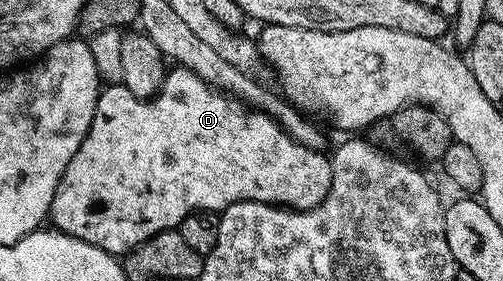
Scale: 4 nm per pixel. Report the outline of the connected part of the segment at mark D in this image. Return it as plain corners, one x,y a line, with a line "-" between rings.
179,65
173,66
165,74
160,91
151,99
139,99
123,85
115,86
105,86
101,90
98,105
94,109
94,121
90,121
90,129
82,145
78,145
78,153
70,157
70,165
66,165
66,173
62,173
62,181
58,181
58,189
54,193
50,223
55,230
61,231
66,237
86,241
88,246
102,249
113,257
123,257
138,245
145,243
150,237
163,231
179,228
180,222
191,211
223,209
242,201
274,203
282,207
290,207
294,211
309,211
328,195
328,185
332,177
332,161
325,152
306,149
306,145
294,141
265,111
257,111
255,107
249,107
233,95
216,90
190,69

